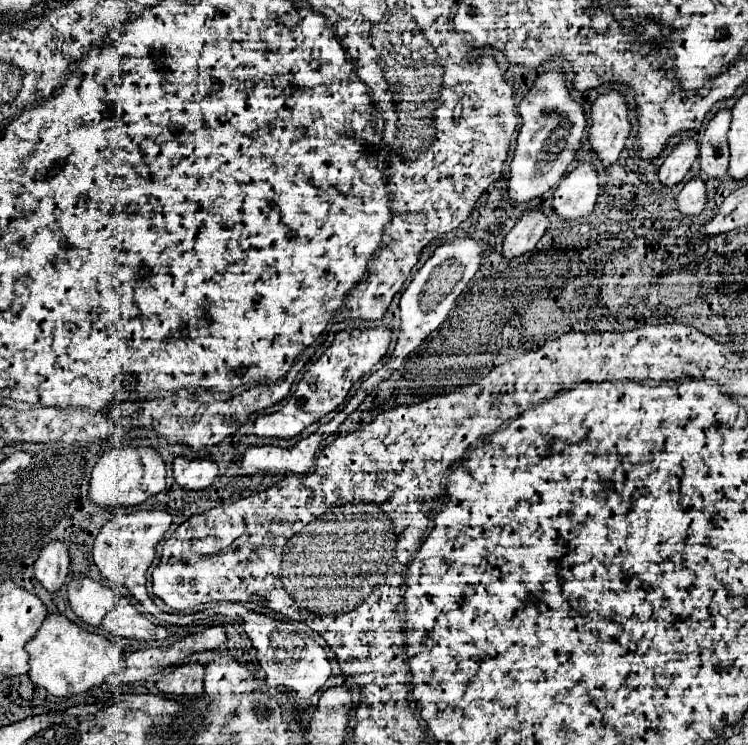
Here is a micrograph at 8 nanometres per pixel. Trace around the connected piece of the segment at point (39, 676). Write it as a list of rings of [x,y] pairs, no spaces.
[[[48,613],[32,639],[26,643],[30,655],[30,679],[56,697],[70,697],[100,685],[108,675],[126,667],[126,657],[108,637],[90,633],[60,613]]]

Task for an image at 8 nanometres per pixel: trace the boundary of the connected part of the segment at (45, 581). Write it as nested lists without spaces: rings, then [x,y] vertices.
[[[48,541],[34,563],[36,579],[48,589],[48,591],[58,591],[68,577],[70,571],[70,555],[68,549],[62,541]]]

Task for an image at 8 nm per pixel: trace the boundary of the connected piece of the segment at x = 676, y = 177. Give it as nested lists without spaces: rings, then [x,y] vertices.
[[[688,137],[684,141],[680,141],[672,153],[664,159],[664,163],[658,169],[658,177],[666,187],[674,187],[676,183],[680,183],[686,175],[686,171],[690,169],[690,165],[694,163],[694,159],[698,157],[698,141],[694,137]]]

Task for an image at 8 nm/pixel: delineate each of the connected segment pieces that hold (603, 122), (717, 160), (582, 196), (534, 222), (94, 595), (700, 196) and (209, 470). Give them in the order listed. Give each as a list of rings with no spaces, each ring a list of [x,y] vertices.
[[[608,91],[598,95],[592,105],[592,129],[590,129],[590,145],[608,167],[618,157],[630,137],[632,125],[628,119],[628,101],[618,91]]]
[[[722,109],[718,111],[706,125],[700,137],[700,169],[708,177],[722,177],[728,169],[728,143],[726,133],[730,129],[732,111]]]
[[[582,161],[574,171],[570,171],[558,185],[554,193],[554,209],[566,221],[576,221],[594,209],[596,197],[600,193],[598,171],[592,163]]]
[[[528,209],[524,211],[512,231],[504,237],[504,257],[514,259],[526,251],[532,251],[544,231],[548,229],[550,221],[548,215],[540,209]]]
[[[70,573],[66,587],[72,611],[88,625],[100,625],[102,617],[114,607],[118,597],[112,587],[74,573]]]
[[[696,175],[692,177],[678,195],[678,209],[682,215],[698,215],[706,205],[706,181]]]
[[[178,455],[172,463],[174,477],[184,489],[206,489],[218,477],[218,465],[212,459],[192,459]]]

